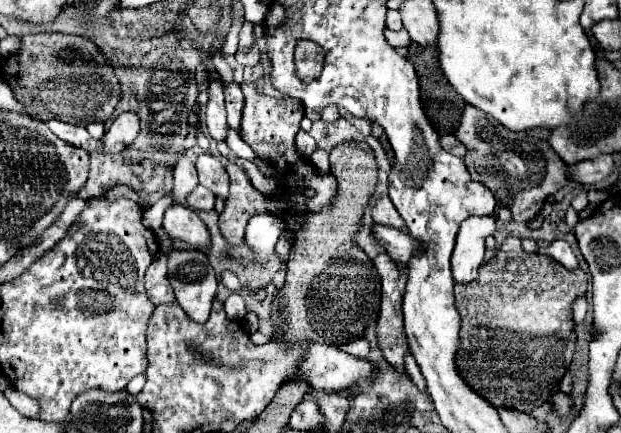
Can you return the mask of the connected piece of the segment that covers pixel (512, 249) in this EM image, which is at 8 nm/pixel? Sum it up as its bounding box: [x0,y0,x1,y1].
[455,238,587,412]

